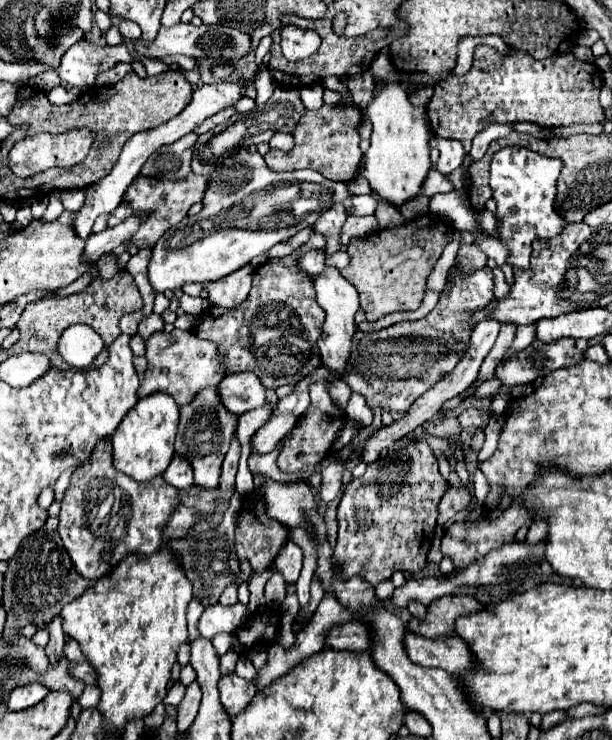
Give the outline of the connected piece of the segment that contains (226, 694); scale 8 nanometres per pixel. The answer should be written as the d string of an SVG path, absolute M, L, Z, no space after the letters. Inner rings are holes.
M236 673L222 675L222 679L220 679L220 699L230 717L240 715L248 707L248 703L252 701L252 695L256 695L256 691L258 689L252 681L242 679Z

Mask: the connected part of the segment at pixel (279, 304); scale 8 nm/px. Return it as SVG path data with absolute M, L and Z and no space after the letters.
M314 229L312 237L299 247L296 253L290 253L280 259L270 259L258 269L254 269L254 283L248 299L238 309L220 309L210 307L196 325L196 335L200 339L214 341L218 345L220 361L226 367L226 373L252 371L256 373L268 389L280 385L296 385L308 373L320 365L318 337L324 323L324 311L316 307L316 295L312 295L312 281L296 267L296 259L310 249L324 249L326 240Z

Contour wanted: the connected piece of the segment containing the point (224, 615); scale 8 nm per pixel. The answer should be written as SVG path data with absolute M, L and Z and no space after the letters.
M216 603L202 613L198 621L198 631L204 639L212 639L218 633L232 633L236 631L236 627L240 627L240 623L244 623L244 619L248 619L248 615L248 607L240 603L230 607L222 607L220 603Z

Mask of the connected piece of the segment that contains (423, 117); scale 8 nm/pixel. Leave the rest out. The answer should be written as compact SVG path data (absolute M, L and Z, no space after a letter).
M380 53L372 65L370 71L376 79L388 81L382 93L374 99L374 103L368 107L368 117L372 121L372 137L370 137L370 149L364 153L364 165L360 167L360 173L370 181L370 187L374 193L378 193L382 199L394 203L400 207L406 199L416 197L426 173L430 171L430 149L428 141L432 137L428 127L428 115L426 109L414 107L408 101L408 93L400 87L398 75L394 73L392 61L388 55Z

